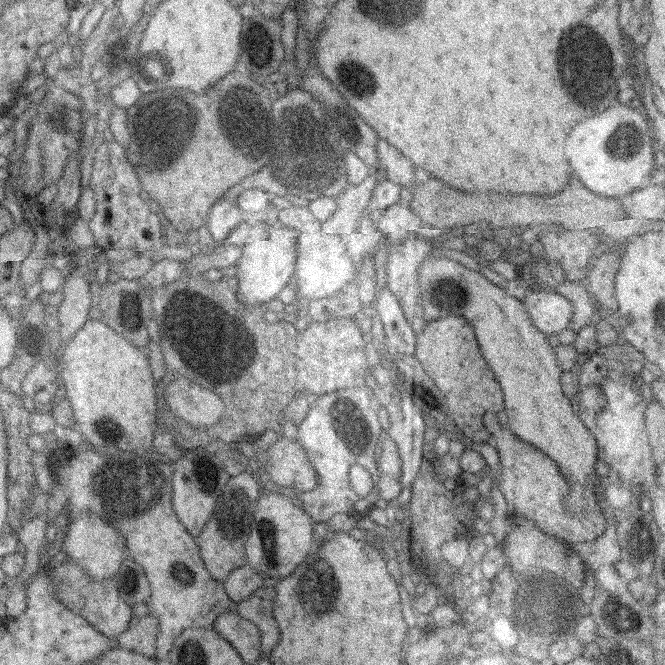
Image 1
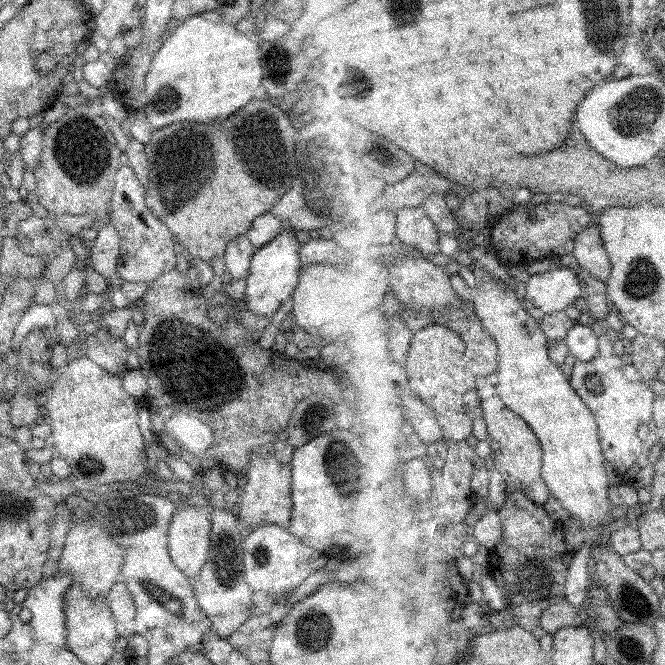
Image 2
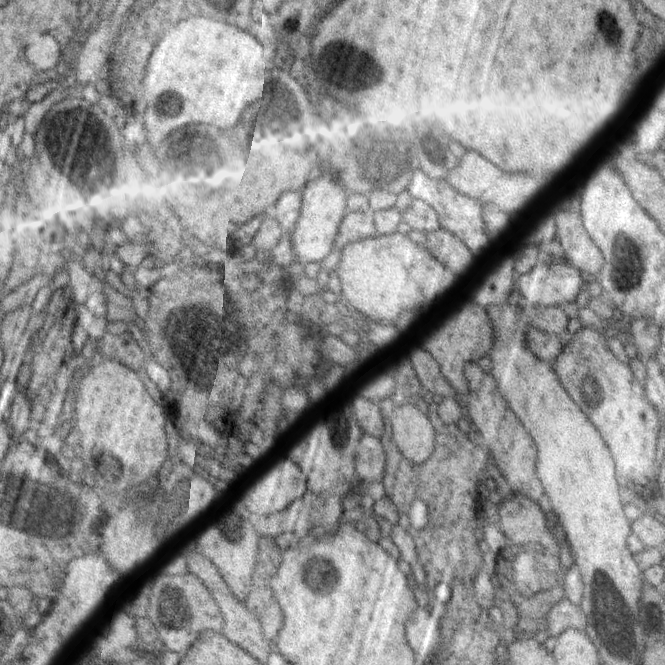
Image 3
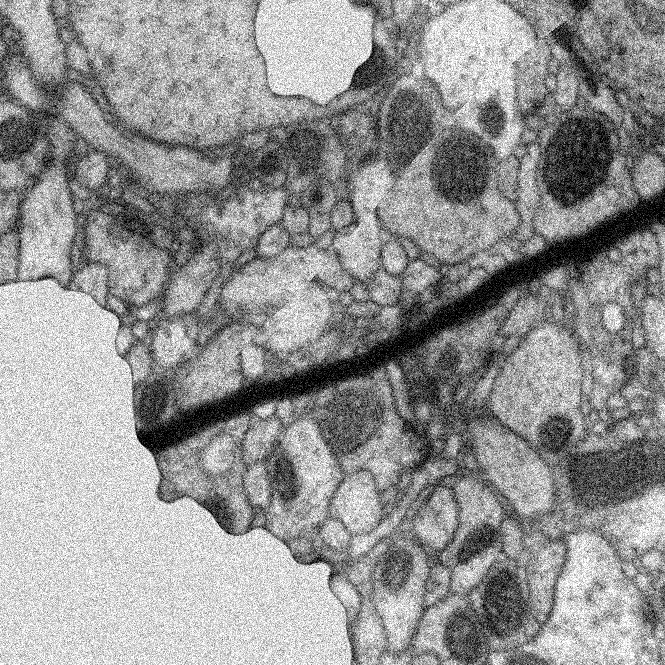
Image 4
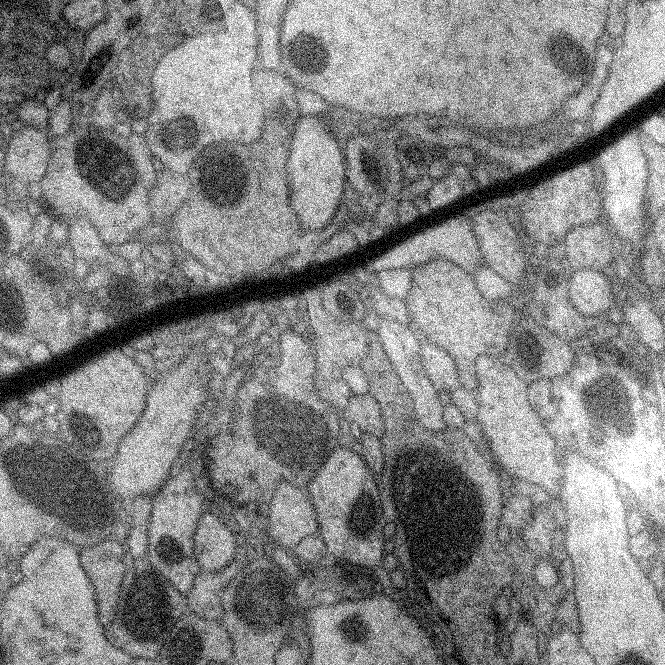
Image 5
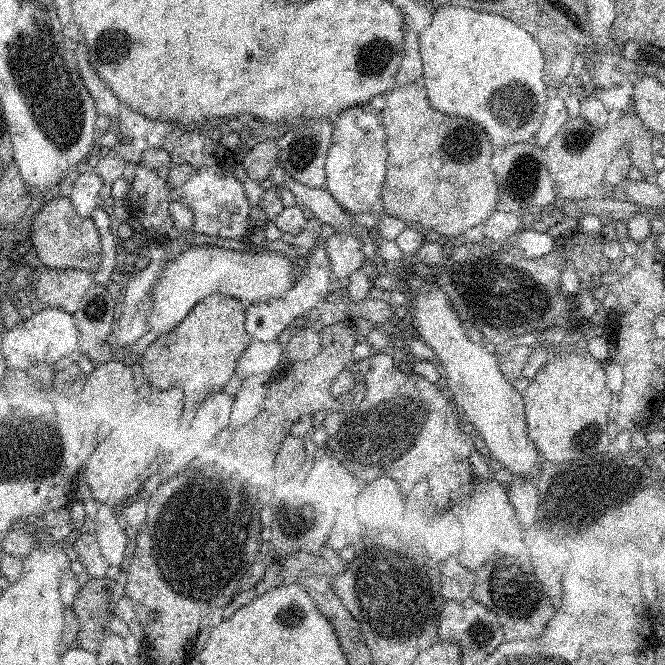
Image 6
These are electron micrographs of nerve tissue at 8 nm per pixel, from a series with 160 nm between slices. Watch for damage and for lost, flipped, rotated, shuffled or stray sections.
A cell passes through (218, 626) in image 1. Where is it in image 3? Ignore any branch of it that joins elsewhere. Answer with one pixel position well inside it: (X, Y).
(243, 628)

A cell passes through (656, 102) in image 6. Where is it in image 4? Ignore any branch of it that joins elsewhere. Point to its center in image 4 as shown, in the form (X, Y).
(654, 181)

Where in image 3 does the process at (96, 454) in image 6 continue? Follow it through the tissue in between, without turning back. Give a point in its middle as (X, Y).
(508, 439)

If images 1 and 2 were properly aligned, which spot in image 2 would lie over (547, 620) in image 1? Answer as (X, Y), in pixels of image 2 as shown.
(533, 591)

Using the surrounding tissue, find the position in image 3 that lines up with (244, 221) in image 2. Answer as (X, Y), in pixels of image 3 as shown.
(270, 186)

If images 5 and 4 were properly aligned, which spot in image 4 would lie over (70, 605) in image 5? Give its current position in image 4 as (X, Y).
(578, 596)

